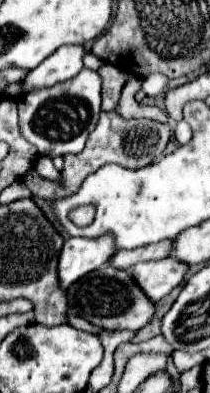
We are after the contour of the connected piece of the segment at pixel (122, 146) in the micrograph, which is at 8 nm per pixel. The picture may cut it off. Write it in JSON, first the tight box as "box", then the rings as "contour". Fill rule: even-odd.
{"box":[23,111,171,199],"contour":[[[107,111],[107,113],[101,113],[101,119],[99,119],[95,131],[89,135],[85,149],[77,155],[63,155],[63,161],[65,161],[65,167],[61,171],[63,183],[47,181],[47,179],[39,177],[37,171],[31,171],[31,175],[27,175],[27,179],[23,179],[23,181],[35,197],[63,199],[63,197],[75,193],[81,187],[81,183],[85,181],[85,177],[95,173],[105,163],[117,163],[117,165],[129,167],[129,169],[141,169],[145,165],[151,165],[153,161],[157,161],[161,157],[169,137],[171,137],[171,127],[167,123],[157,123],[151,119],[125,119],[117,111]]]}

